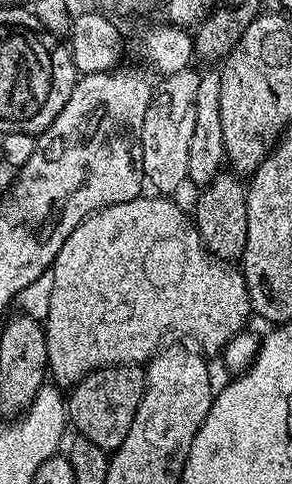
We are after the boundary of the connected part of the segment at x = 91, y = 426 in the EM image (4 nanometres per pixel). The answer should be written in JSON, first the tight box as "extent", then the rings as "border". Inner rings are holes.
{"extent":[66,364,146,454],"border":[[[117,364],[109,368],[98,368],[83,377],[70,389],[66,397],[67,419],[72,429],[89,442],[101,446],[109,454],[125,442],[129,426],[137,414],[137,406],[143,397],[146,371],[138,364]]]}

